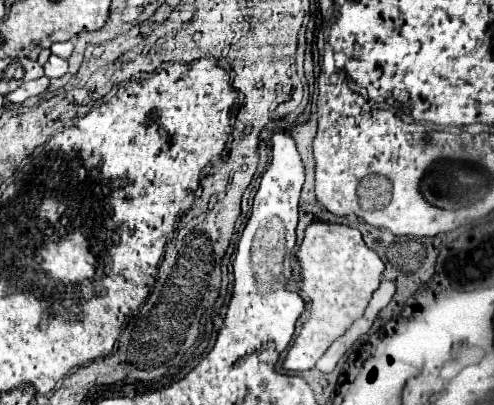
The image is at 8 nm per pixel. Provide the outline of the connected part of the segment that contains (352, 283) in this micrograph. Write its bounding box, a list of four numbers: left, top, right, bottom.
[282,222,384,372]

